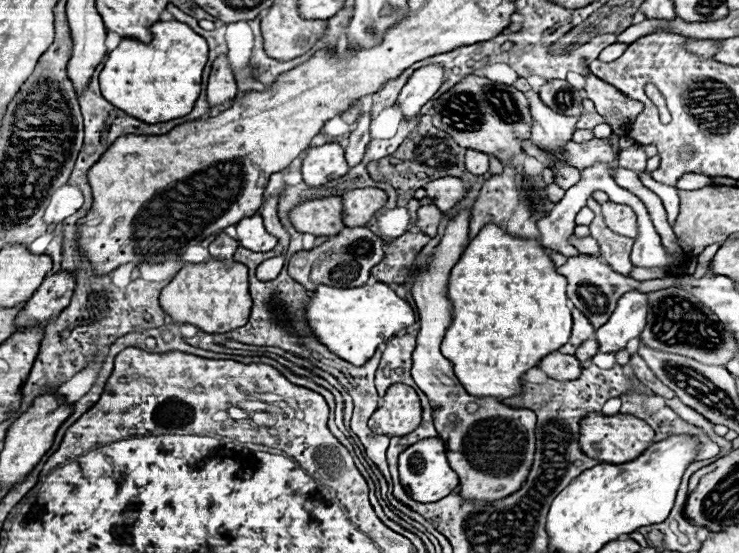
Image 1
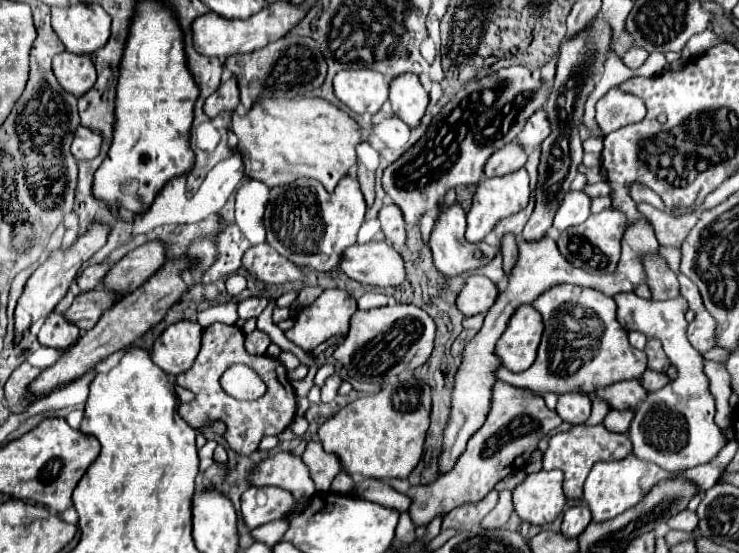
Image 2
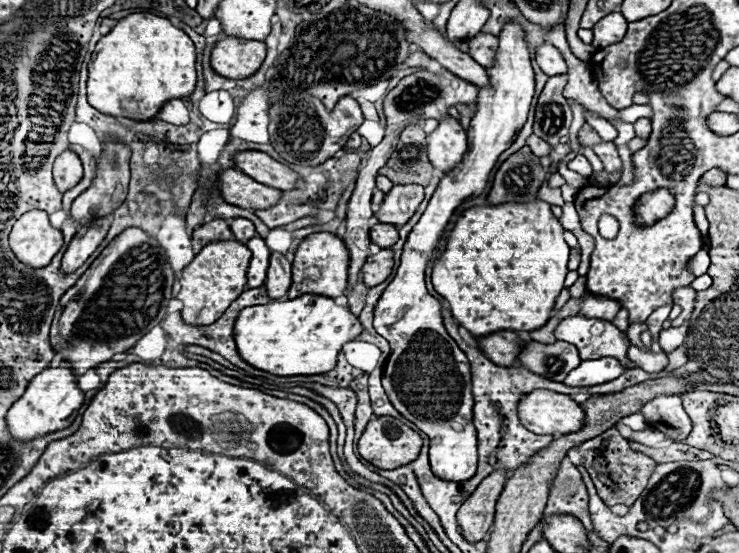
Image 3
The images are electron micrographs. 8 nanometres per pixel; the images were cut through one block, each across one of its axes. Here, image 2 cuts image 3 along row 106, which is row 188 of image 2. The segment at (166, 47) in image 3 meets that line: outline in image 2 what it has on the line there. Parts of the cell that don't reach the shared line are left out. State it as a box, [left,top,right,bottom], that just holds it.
[94,2,198,214]

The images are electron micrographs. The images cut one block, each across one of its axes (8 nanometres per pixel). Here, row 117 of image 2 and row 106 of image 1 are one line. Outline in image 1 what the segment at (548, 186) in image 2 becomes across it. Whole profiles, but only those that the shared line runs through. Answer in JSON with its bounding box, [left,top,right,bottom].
[538,80,584,116]

